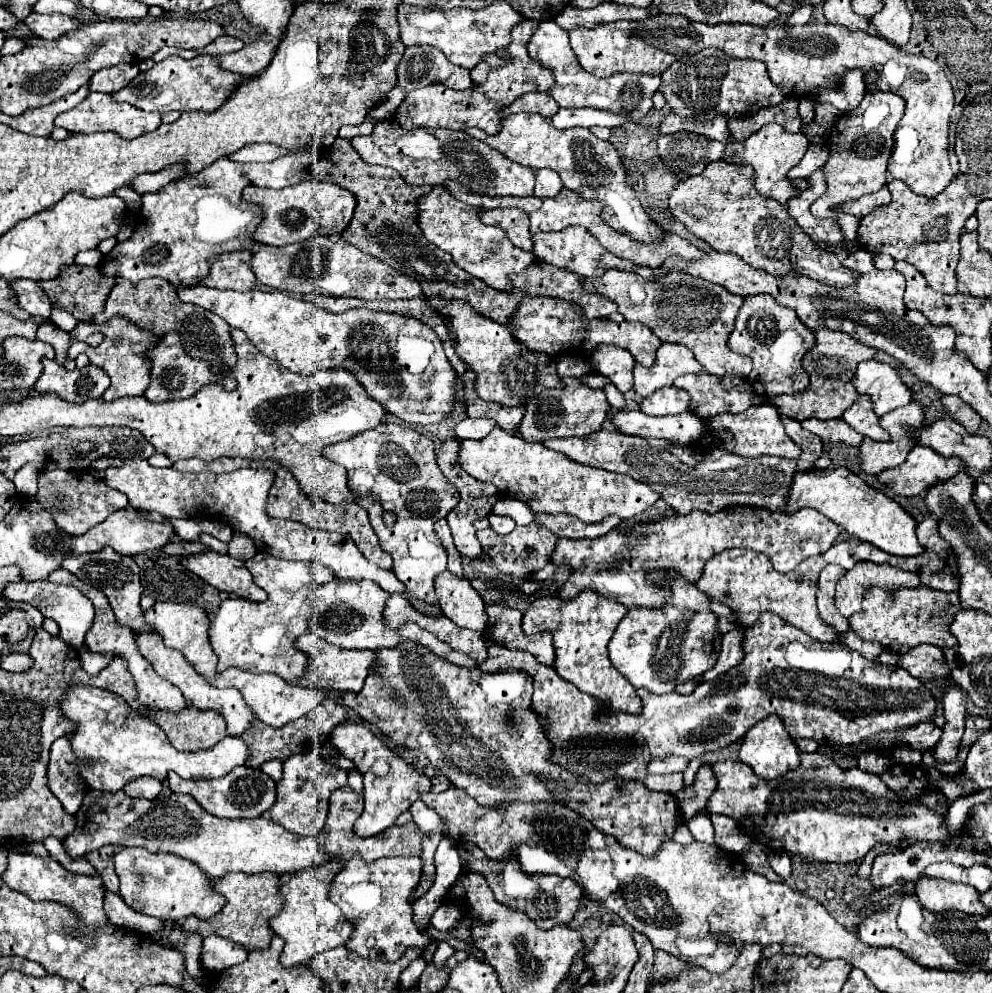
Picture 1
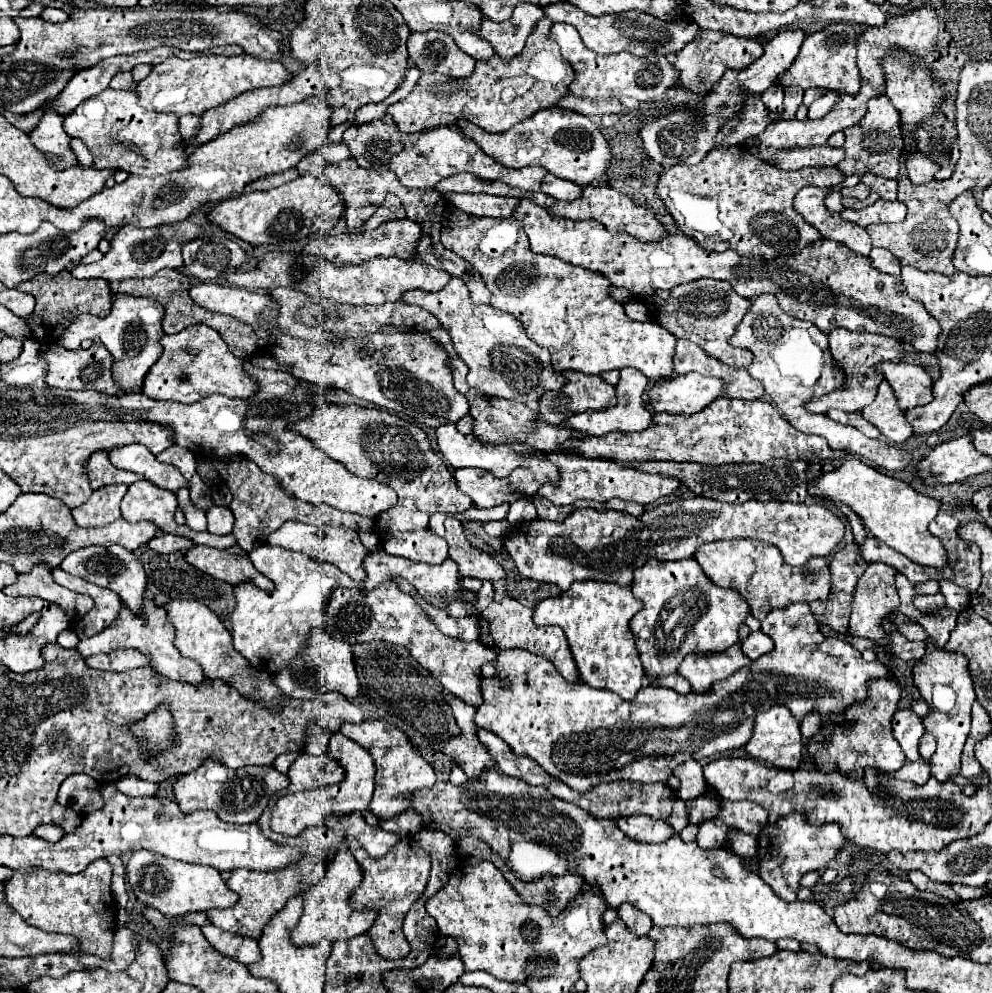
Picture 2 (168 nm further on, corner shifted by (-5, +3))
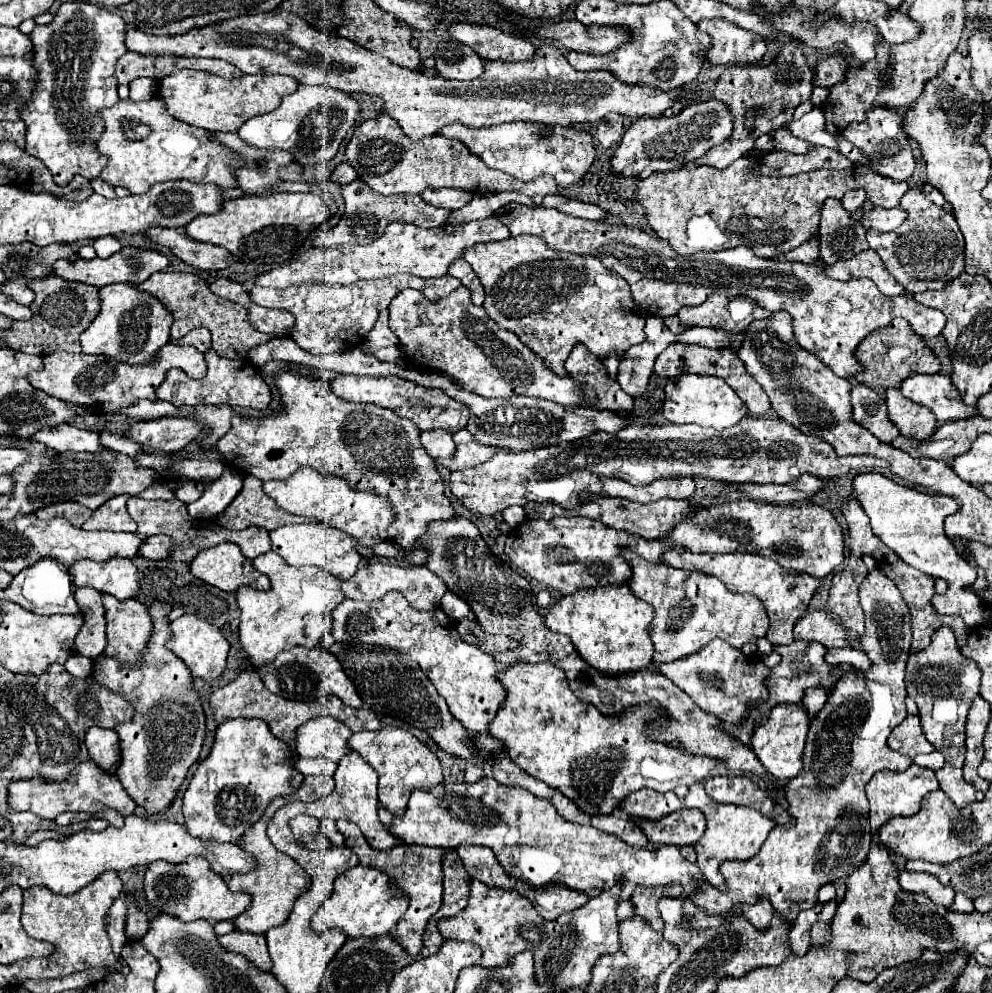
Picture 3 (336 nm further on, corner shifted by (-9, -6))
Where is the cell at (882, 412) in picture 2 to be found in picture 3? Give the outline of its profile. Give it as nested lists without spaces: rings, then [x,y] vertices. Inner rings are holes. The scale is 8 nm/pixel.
[[[898,389],[886,391],[886,405],[890,419],[898,425],[904,437],[930,439],[938,429],[938,419],[934,419],[934,413],[930,413],[928,407],[902,397]]]

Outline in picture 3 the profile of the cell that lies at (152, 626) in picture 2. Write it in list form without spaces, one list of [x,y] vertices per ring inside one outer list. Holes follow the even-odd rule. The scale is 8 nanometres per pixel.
[[[102,593],[102,603],[106,609],[106,631],[108,645],[104,655],[116,657],[128,667],[140,663],[140,651],[152,635],[152,619],[148,609],[136,599],[118,601],[116,597]]]

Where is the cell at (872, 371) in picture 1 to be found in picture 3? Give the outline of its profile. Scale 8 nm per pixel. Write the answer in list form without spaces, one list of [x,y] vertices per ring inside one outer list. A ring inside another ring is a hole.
[[[914,375],[902,383],[900,391],[914,403],[926,405],[940,423],[966,419],[976,413],[976,405],[962,403],[962,395],[958,395],[950,375]]]

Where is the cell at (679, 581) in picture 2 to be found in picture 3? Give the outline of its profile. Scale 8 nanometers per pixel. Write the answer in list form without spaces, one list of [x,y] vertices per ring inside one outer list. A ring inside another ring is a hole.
[[[622,547],[620,555],[630,563],[632,575],[628,579],[630,591],[654,607],[654,619],[650,623],[650,637],[654,643],[654,663],[670,663],[690,653],[700,651],[712,639],[728,639],[728,643],[740,649],[744,643],[754,643],[766,637],[768,617],[762,603],[754,595],[730,593],[716,577],[696,571],[680,571],[666,563],[650,563],[636,553]]]

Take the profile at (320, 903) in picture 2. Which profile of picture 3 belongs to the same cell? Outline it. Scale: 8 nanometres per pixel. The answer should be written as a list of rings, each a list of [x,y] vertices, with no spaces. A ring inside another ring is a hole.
[[[356,865],[342,873],[336,879],[334,893],[330,899],[322,903],[318,913],[312,917],[312,929],[316,933],[338,927],[342,929],[348,937],[378,937],[378,935],[388,935],[390,929],[400,921],[408,907],[406,895],[394,887],[394,881],[384,873],[374,867],[364,867]]]

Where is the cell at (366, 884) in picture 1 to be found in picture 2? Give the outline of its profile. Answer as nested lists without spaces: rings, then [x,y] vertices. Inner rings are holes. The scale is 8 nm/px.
[[[348,838],[346,842],[364,872],[362,884],[356,890],[352,890],[352,894],[348,898],[350,908],[374,910],[378,914],[378,918],[374,920],[372,928],[366,934],[372,938],[374,948],[382,958],[386,958],[386,960],[406,958],[410,952],[410,944],[404,938],[402,922],[404,922],[404,916],[410,910],[410,906],[422,896],[424,886],[428,882],[428,874],[430,874],[428,852],[424,852],[414,838],[402,838],[402,842],[396,844],[386,856],[372,858],[372,856],[368,856],[368,852],[362,846],[358,846],[356,838]]]

